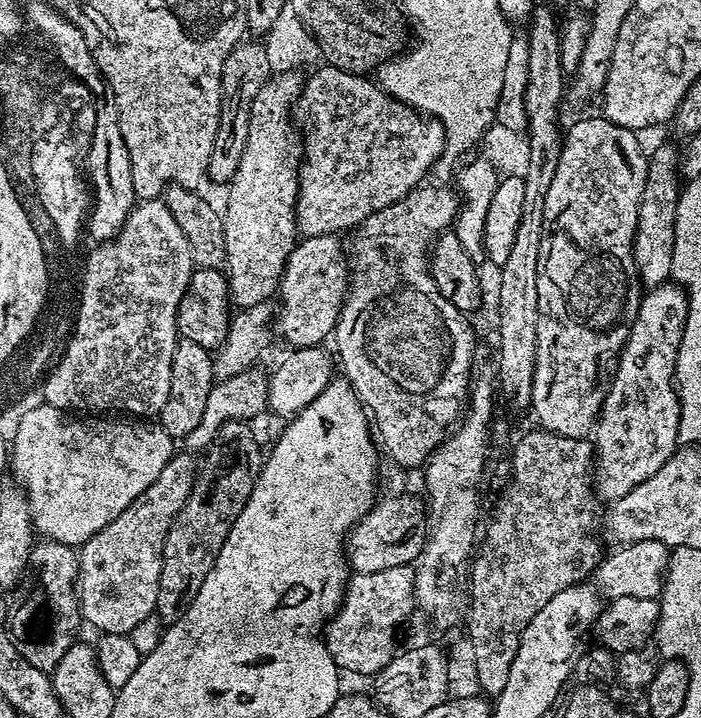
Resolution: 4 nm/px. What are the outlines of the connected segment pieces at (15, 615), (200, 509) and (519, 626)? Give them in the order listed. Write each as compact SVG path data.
M40 538L33 543L28 567L22 577L24 593L20 601L10 608L8 633L12 635L18 654L38 666L38 670L51 674L62 654L77 643L76 631L82 625L80 599L76 596L76 580L80 577L80 554L73 545L57 540Z
M243 420L228 422L203 453L190 498L186 498L164 539L155 611L161 625L178 622L178 618L190 610L190 602L194 602L198 590L202 590L202 582L206 582L206 574L210 574L210 566L214 566L218 550L222 550L230 534L230 526L238 522L238 514L242 514L242 506L246 506L254 482L258 482L262 452L260 456L260 444L252 427Z
M533 429L517 442L512 477L499 493L508 500L508 556L504 556L504 520L493 503L470 564L472 601L466 636L474 648L480 692L488 698L498 697L505 689L523 631L534 614L559 591L585 583L602 559L600 544L592 537L596 524L598 528L593 441Z

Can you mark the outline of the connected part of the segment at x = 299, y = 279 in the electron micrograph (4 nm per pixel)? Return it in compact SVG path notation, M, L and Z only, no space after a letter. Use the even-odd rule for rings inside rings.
M333 234L331 236L306 236L303 237L297 243L297 246L294 251L290 254L290 258L286 262L284 267L284 272L280 275L280 284L278 287L278 301L280 300L280 308L278 304L278 311L274 316L274 328L277 333L280 332L289 340L289 345L298 347L298 348L315 348L317 346L323 345L325 343L324 339L331 337L336 331L336 323L340 317L340 307L344 304L344 297L348 295L348 285L350 283L350 264L346 259L346 248L340 245L341 237L339 235Z

